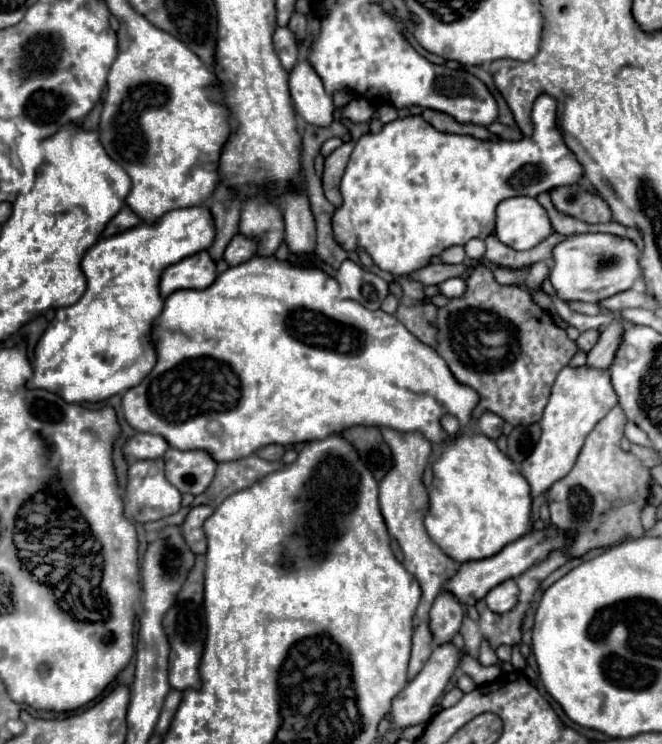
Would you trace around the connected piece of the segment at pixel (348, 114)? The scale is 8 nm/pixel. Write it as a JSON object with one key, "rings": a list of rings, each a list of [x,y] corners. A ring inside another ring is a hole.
{"rings":[[[355,97],[341,109],[341,115],[345,119],[349,119],[351,123],[369,123],[371,115],[373,115],[373,107],[367,99]]]}

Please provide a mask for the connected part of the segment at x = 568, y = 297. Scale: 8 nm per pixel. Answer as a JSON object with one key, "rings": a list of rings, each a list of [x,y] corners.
{"rings":[[[583,233],[569,235],[553,249],[553,267],[549,281],[561,301],[599,303],[615,293],[627,291],[641,277],[639,251],[623,237],[609,233]]]}

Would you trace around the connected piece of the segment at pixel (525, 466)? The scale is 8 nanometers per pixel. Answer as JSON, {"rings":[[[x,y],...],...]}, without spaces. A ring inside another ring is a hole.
{"rings":[[[565,367],[551,391],[551,399],[543,411],[539,421],[541,425],[541,439],[535,445],[533,453],[521,463],[521,473],[531,485],[531,495],[543,495],[555,481],[565,477],[583,447],[585,437],[603,419],[613,407],[617,405],[617,393],[613,391],[609,369],[589,369],[589,367]]]}

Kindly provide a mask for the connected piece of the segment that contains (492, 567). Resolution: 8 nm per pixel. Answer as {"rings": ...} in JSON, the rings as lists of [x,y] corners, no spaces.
{"rings":[[[549,527],[547,531],[535,531],[535,533],[527,533],[521,539],[509,543],[505,549],[501,549],[497,555],[487,557],[487,559],[479,559],[479,561],[467,561],[461,565],[461,569],[445,583],[445,591],[453,593],[463,605],[475,605],[479,599],[483,599],[493,587],[497,587],[499,583],[513,579],[521,573],[525,573],[531,565],[535,565],[537,561],[545,559],[549,551],[553,549],[561,549],[567,545],[567,535],[557,533],[555,527]]]}

